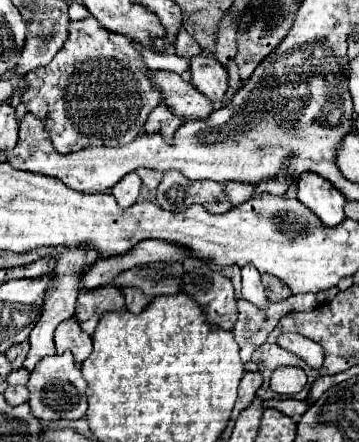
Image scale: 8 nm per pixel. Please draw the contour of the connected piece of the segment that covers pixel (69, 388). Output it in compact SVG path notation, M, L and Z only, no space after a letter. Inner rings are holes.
M71 353L51 355L51 357L45 357L43 361L39 361L35 371L29 377L27 389L31 393L29 395L29 405L31 405L31 411L37 419L55 421L55 419L81 419L81 417L85 417L85 411L87 411L87 397L85 397L87 383L85 383L85 379L81 375L81 369L77 367Z

